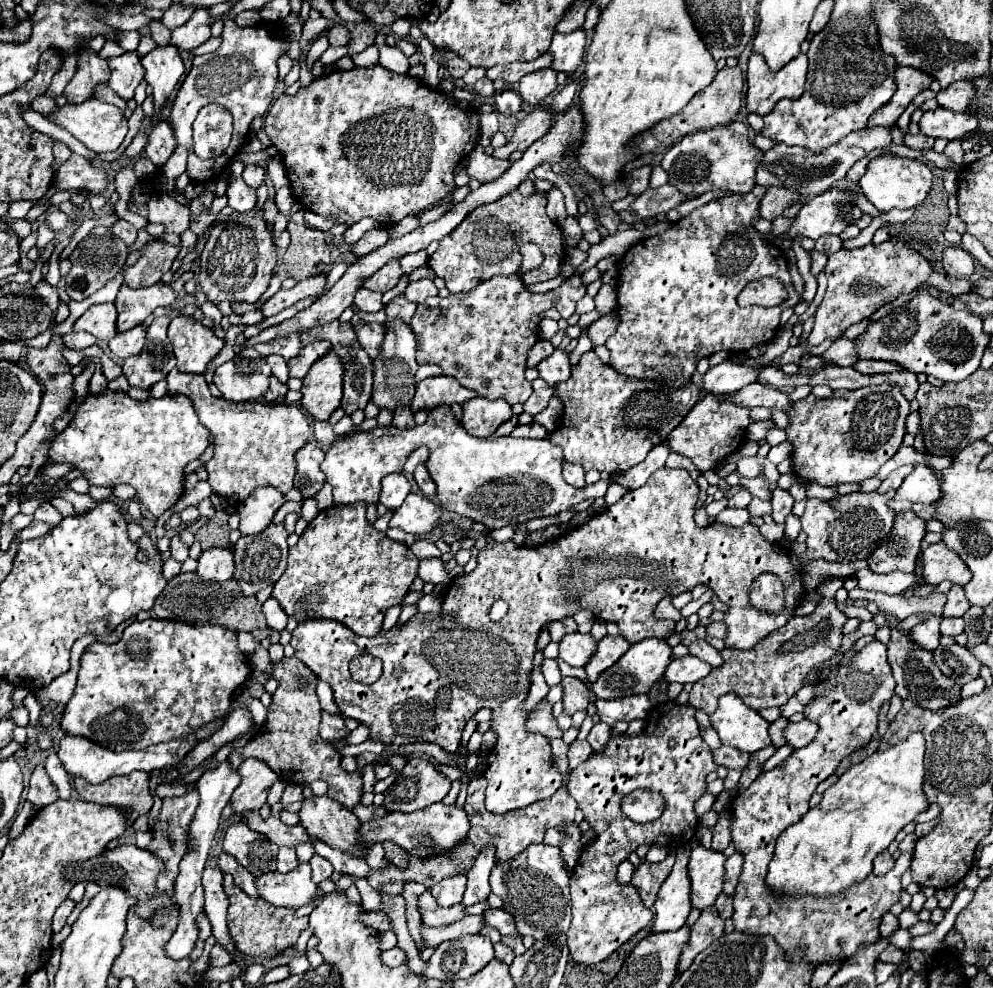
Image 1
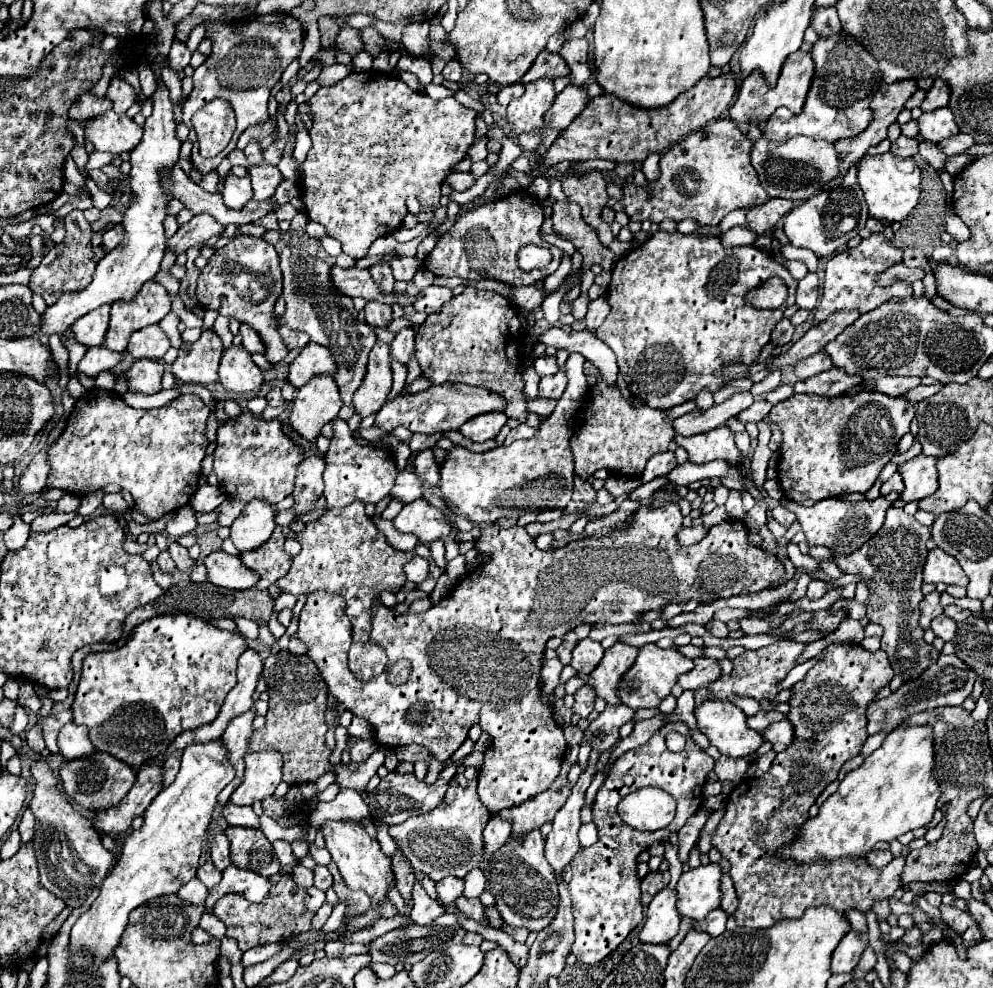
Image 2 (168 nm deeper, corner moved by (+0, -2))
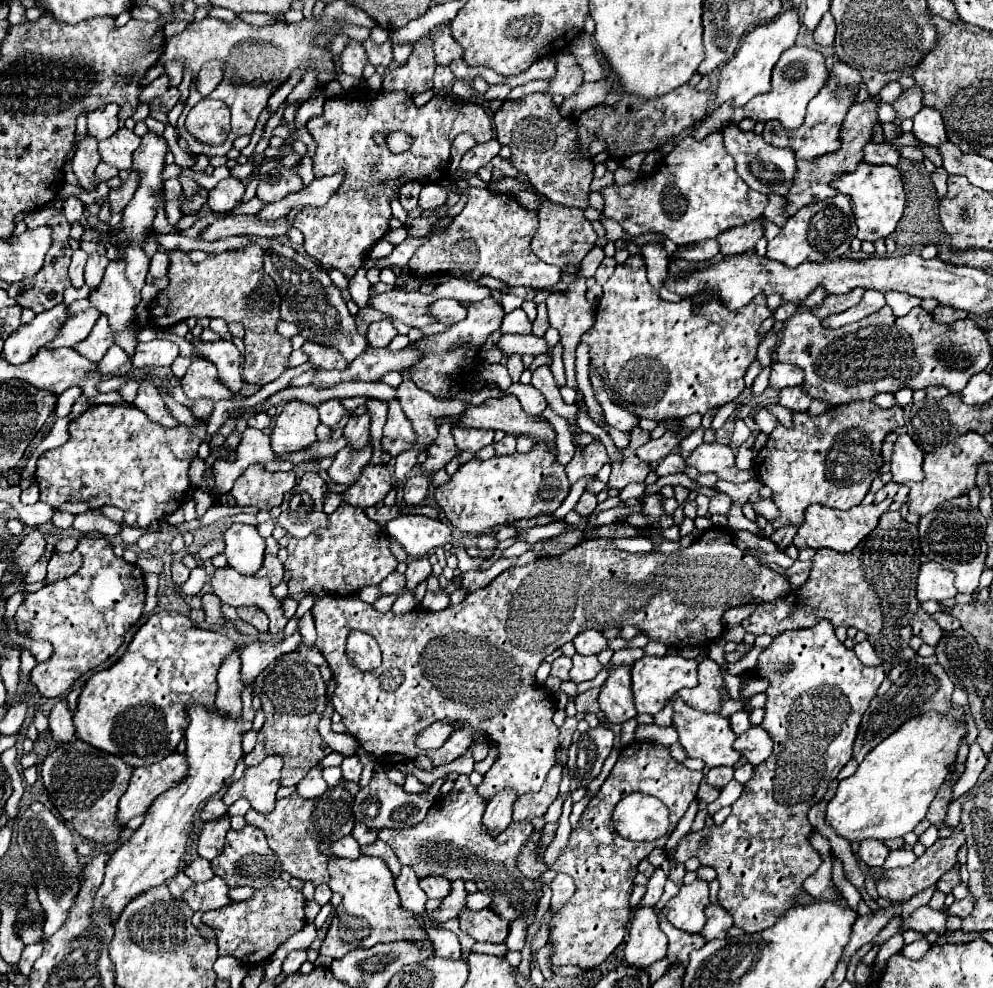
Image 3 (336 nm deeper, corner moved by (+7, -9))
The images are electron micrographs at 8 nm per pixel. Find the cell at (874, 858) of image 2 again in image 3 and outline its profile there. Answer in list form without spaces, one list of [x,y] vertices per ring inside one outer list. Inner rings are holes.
[[[876,839],[874,841],[862,841],[860,851],[858,851],[860,859],[870,867],[882,867],[888,853],[890,853],[888,847],[882,841],[876,841]]]

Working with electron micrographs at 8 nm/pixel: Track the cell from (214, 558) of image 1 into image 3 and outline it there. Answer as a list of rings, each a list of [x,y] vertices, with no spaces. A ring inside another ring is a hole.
[[[222,567],[214,569],[210,585],[220,601],[226,605],[256,605],[266,611],[266,615],[270,617],[270,633],[280,633],[288,623],[288,619],[280,611],[280,601],[272,595],[268,579],[244,577],[232,567]]]

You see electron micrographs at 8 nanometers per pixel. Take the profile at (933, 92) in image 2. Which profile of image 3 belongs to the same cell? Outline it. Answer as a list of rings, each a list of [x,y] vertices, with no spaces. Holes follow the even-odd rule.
[[[912,87],[912,89],[906,89],[902,93],[902,97],[894,103],[894,109],[896,109],[896,115],[900,119],[912,119],[922,107],[924,107],[924,93],[920,87]]]

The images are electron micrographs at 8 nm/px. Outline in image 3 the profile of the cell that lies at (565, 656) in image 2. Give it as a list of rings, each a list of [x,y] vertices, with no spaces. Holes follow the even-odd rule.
[[[562,655],[562,657],[558,657],[558,659],[552,663],[552,675],[558,677],[560,681],[570,681],[570,675],[568,675],[570,667],[572,667],[570,657],[564,657],[564,655]]]

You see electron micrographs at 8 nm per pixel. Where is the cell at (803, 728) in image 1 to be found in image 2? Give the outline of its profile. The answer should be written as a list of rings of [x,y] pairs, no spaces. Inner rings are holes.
[[[787,720],[769,724],[767,730],[763,730],[761,734],[763,734],[763,738],[767,742],[773,744],[773,750],[775,752],[783,752],[785,746],[789,746],[793,742],[793,726]]]

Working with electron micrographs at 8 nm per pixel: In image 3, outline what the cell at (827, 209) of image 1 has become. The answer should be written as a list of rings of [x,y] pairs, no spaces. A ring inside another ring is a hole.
[[[838,193],[828,201],[812,203],[808,207],[798,209],[796,215],[792,215],[788,223],[782,227],[782,231],[768,243],[766,257],[780,261],[788,267],[798,267],[804,261],[816,263],[816,261],[842,257],[850,249],[850,241],[856,237],[854,213],[852,213],[852,219],[844,219],[844,213],[852,213],[852,201],[842,193]]]

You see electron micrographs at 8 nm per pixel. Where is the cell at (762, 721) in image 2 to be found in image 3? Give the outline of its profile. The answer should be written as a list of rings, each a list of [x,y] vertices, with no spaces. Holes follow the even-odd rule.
[[[738,711],[738,713],[734,713],[734,715],[730,717],[730,723],[732,723],[732,731],[734,731],[736,735],[742,735],[744,731],[748,731],[748,729],[752,727],[752,723],[750,723],[750,713],[748,713],[748,711]]]

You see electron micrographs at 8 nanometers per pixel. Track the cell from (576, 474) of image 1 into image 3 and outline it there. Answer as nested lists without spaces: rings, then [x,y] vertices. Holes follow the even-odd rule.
[[[584,491],[574,511],[580,513],[580,515],[590,515],[590,513],[596,509],[596,505],[598,505],[598,503],[596,503],[596,495],[590,493],[590,491]]]

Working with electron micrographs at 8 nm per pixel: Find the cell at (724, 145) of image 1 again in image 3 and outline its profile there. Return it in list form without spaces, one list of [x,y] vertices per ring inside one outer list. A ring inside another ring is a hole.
[[[716,131],[702,141],[686,135],[664,157],[654,175],[640,177],[632,185],[610,185],[602,191],[604,217],[614,219],[628,235],[660,233],[676,245],[690,245],[714,239],[722,231],[762,217],[768,197],[750,189],[734,169],[732,157],[724,149],[724,135]]]

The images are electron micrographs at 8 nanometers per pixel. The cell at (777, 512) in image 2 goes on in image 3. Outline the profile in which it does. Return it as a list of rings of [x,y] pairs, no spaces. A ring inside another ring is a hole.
[[[786,525],[786,527],[776,529],[776,531],[770,535],[770,539],[772,539],[774,543],[778,543],[778,547],[780,547],[780,549],[784,549],[786,545],[790,545],[790,543],[792,543],[794,535],[796,535],[796,527],[794,527],[794,525]]]

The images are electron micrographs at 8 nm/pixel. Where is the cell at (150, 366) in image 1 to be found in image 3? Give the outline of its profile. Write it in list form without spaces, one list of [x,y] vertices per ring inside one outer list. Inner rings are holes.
[[[146,381],[140,383],[138,395],[134,399],[134,405],[140,411],[144,411],[152,421],[156,421],[156,423],[160,423],[164,427],[174,427],[176,425],[176,419],[168,413],[164,401],[158,395],[158,389],[154,385],[148,385]]]

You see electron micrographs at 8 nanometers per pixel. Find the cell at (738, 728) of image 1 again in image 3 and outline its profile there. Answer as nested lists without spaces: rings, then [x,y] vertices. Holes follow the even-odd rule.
[[[680,697],[674,703],[674,719],[672,725],[678,729],[678,743],[686,749],[688,757],[696,757],[702,759],[708,767],[732,767],[742,755],[740,751],[736,751],[732,745],[736,741],[736,735],[730,729],[730,721],[718,713],[704,713],[698,709],[692,709],[690,705],[686,705]]]

